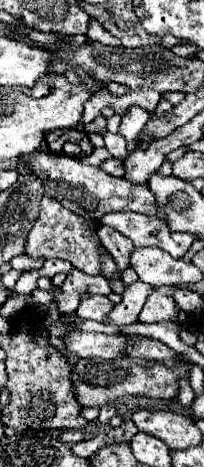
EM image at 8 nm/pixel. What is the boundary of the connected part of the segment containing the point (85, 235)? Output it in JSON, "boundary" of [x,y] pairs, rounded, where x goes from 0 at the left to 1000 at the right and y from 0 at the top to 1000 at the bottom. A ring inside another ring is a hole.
{"boundary":[[[235,413],[206,422],[196,435],[196,460],[167,478],[167,490],[127,507],[127,546],[147,550],[284,550],[333,563],[353,563],[373,576],[412,585],[480,585],[490,559],[480,559],[480,507],[471,507],[471,478],[422,473],[392,460],[363,460],[353,452],[314,448],[275,426],[255,426]]]}

